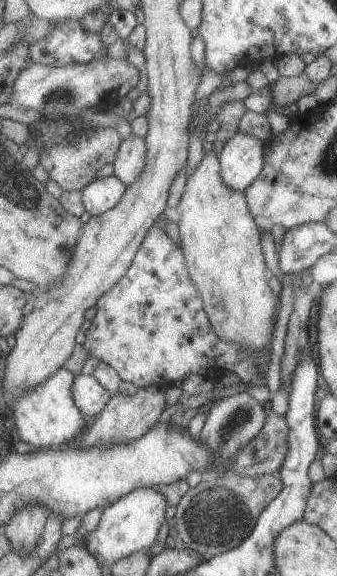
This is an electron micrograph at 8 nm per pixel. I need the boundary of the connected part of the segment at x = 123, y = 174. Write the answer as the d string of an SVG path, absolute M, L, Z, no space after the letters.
M130 135L121 144L114 175L122 179L128 187L140 178L144 170L148 154L148 141L144 137Z

